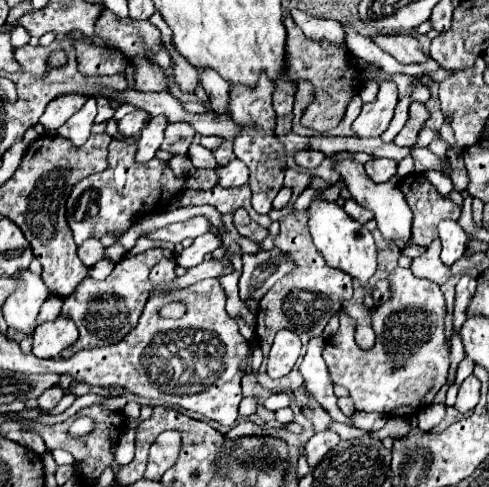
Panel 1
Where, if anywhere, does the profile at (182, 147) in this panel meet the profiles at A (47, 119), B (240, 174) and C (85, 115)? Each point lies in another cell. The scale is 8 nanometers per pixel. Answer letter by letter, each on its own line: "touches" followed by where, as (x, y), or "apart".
A: apart
B: apart
C: apart

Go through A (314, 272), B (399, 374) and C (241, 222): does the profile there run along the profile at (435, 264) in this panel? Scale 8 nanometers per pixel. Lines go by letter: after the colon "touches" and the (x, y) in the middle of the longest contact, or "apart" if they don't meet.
A: apart
B: touches (417, 275)
C: apart

